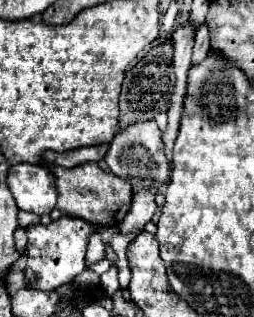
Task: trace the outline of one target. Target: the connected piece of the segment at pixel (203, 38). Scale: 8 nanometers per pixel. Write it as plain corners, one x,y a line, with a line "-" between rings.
199,25
197,27
197,35
195,35
191,67
197,65
197,61
203,61
207,57
207,53
209,53
209,31
207,31
207,25

